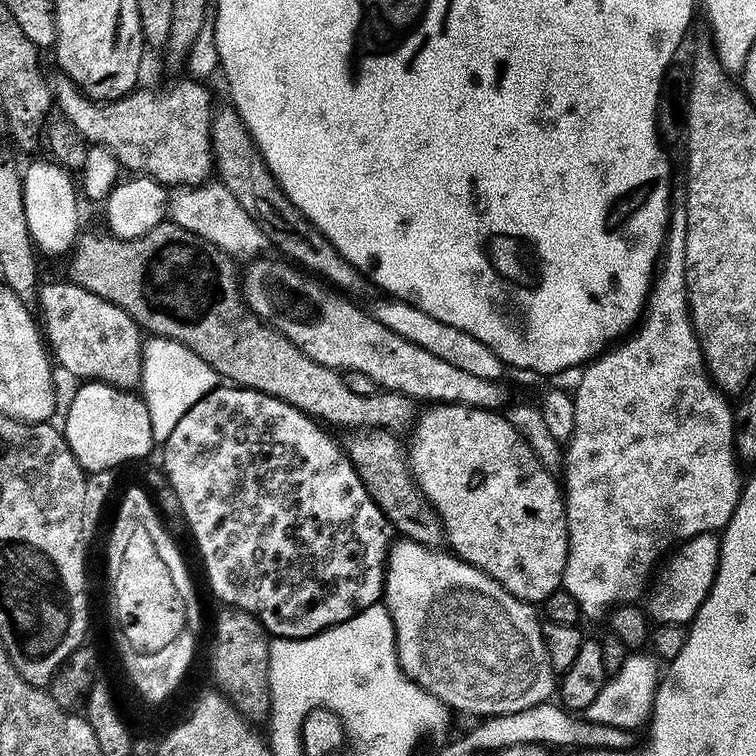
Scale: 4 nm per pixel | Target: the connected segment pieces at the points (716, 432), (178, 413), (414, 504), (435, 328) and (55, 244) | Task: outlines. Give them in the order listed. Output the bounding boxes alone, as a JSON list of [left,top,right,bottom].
[[562,210,742,620],[142,336,218,444],[346,428,444,547],[374,298,506,380],[23,160,81,256]]

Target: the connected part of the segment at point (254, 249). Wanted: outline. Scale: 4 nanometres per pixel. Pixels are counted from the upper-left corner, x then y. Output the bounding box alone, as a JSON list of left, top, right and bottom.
[170,182,266,258]

